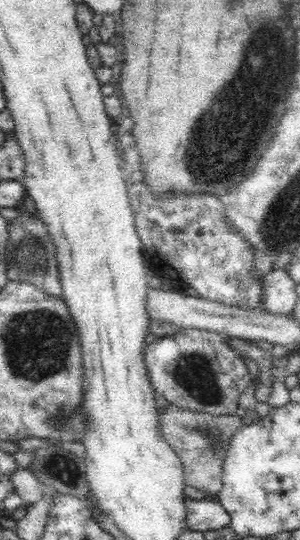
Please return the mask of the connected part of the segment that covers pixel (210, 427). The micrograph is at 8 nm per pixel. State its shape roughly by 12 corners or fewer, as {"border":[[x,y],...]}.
{"border":[[159,408],[186,485],[216,495],[241,414]]}

